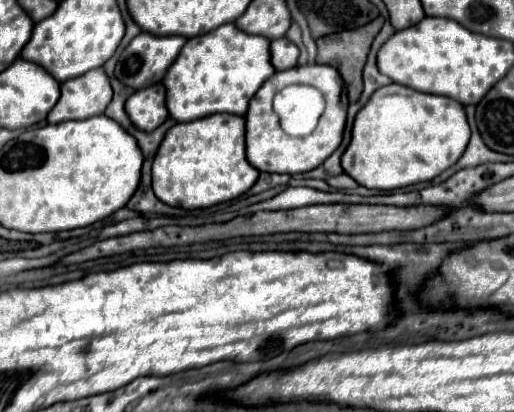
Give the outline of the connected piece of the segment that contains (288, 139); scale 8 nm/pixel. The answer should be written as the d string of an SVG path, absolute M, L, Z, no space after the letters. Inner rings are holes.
M294 66L290 70L276 72L256 92L256 98L252 98L248 114L246 114L246 156L248 156L248 162L260 172L298 174L298 172L314 170L340 146L342 136L344 136L346 116L348 116L346 86L344 86L344 80L340 78L340 72L336 68L332 68L332 66L320 66L320 68ZM288 84L314 84L320 92L324 92L324 98L326 98L326 110L318 122L318 128L304 138L294 138L294 136L284 134L284 130L280 128L280 122L278 122L278 116L272 110L274 94Z

